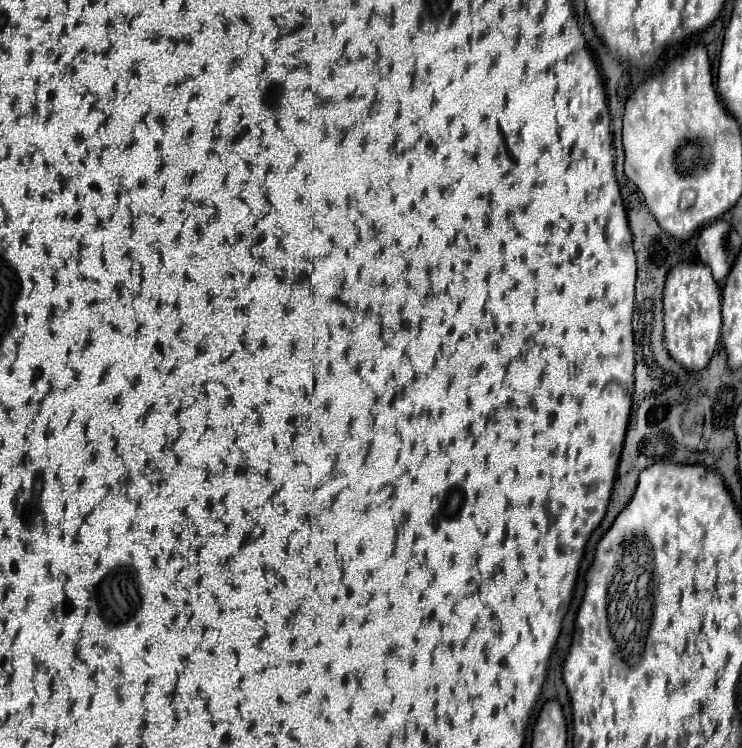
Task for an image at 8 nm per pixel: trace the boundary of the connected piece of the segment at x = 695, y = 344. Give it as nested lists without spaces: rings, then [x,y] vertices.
[[[679,262],[671,268],[663,292],[663,314],[665,346],[671,358],[687,370],[703,370],[709,364],[721,334],[721,292],[709,266],[701,262]]]

